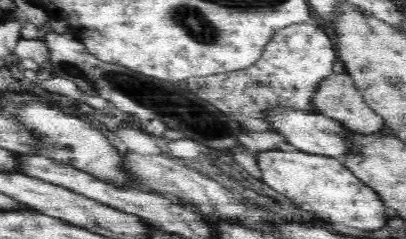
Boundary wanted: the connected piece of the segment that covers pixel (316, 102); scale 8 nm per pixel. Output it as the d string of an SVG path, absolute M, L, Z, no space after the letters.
M347 72L324 78L313 95L312 105L316 112L340 121L353 132L373 134L386 131L383 116L365 103Z

